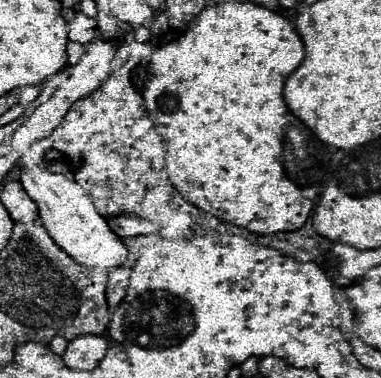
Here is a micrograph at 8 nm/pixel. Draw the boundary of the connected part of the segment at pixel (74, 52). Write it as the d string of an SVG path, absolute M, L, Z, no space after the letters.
M68 40L68 42L66 42L66 50L68 50L68 60L66 60L66 66L76 64L76 62L80 60L80 56L84 54L84 46L80 46L80 44L72 42L72 40Z

